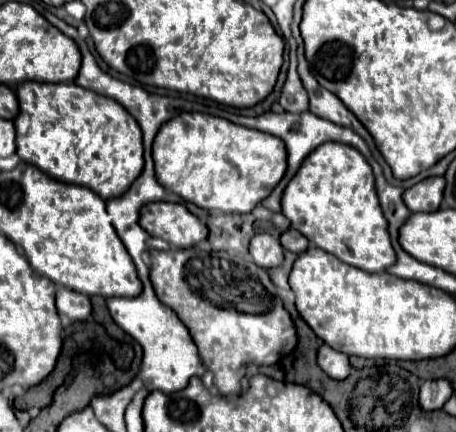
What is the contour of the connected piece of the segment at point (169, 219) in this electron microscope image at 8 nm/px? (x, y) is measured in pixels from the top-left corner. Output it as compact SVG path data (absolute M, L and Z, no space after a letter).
M152 202L142 208L140 224L156 238L164 238L178 248L190 248L208 240L208 228L184 204Z

